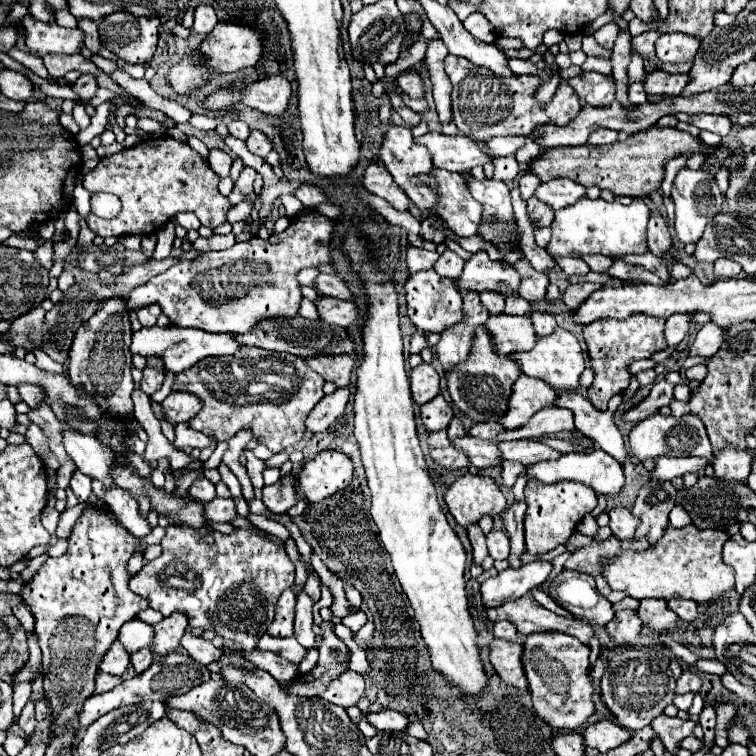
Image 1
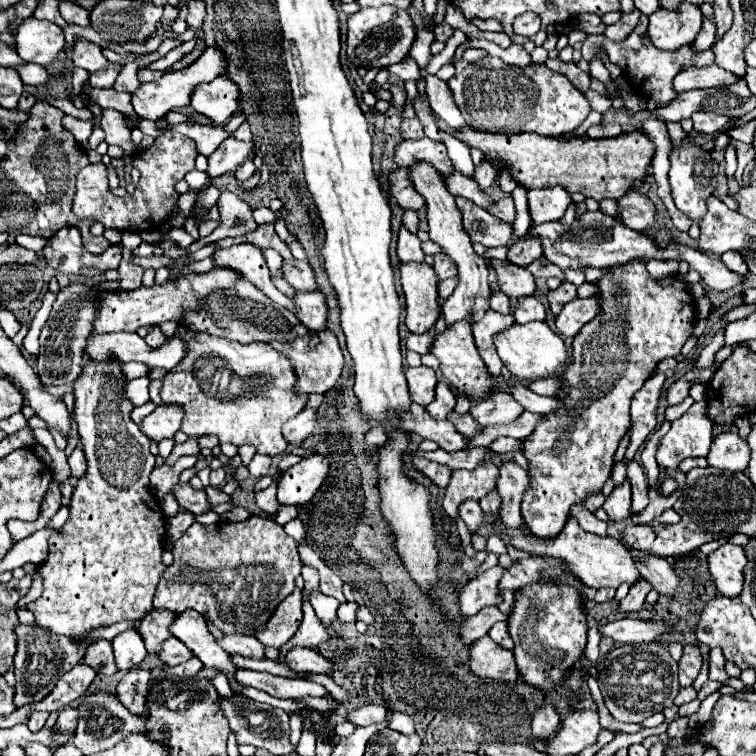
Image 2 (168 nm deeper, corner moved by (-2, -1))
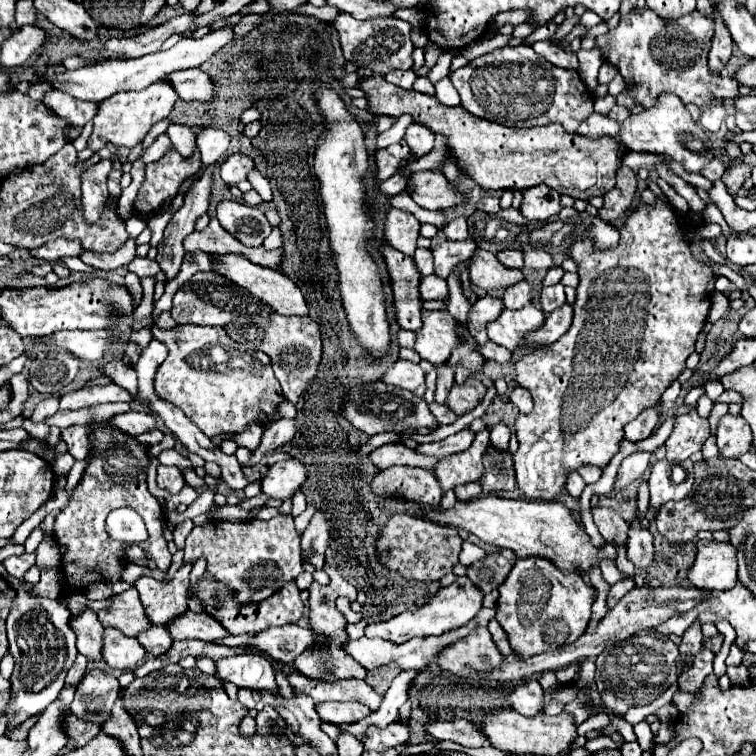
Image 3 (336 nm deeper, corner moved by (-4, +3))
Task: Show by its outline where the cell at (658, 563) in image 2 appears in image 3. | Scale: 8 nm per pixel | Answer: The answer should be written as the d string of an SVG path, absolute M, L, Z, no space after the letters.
M592 507L594 523L606 541L614 541L622 547L628 543L628 523L610 507Z

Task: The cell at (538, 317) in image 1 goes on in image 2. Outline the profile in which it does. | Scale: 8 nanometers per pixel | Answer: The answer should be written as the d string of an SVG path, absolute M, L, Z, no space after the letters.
M524 297L514 303L514 321L516 323L528 323L528 321L544 321L546 313L542 303L536 297Z

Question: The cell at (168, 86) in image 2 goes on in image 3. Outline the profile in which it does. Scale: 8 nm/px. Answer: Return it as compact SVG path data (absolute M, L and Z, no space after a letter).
M156 81L154 85L150 85L148 89L142 89L142 91L116 93L114 97L108 97L106 101L102 101L98 105L98 113L92 119L94 131L88 139L88 147L92 151L100 151L106 141L110 141L112 145L124 145L128 149L136 147L146 137L146 133L150 131L150 127L156 121L168 117L168 113L172 111L176 101L178 101L178 93L170 81Z

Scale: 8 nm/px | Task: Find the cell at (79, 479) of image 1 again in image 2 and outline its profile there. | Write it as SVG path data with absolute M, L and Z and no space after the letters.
M76 447L74 451L72 451L72 455L68 457L68 465L70 465L70 469L72 469L72 477L82 477L84 475L84 471L86 471L86 457L84 457L84 451L82 451L82 447Z

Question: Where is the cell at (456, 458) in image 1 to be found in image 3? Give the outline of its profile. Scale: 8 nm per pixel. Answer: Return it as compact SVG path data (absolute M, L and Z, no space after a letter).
M388 467L374 477L372 491L382 497L394 495L416 503L434 503L442 499L440 481L432 471L420 467Z

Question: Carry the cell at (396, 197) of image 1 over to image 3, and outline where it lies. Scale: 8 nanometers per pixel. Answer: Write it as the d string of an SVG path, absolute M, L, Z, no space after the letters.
M436 171L412 173L408 177L406 193L424 209L446 209L464 199L458 191L454 191L452 183Z

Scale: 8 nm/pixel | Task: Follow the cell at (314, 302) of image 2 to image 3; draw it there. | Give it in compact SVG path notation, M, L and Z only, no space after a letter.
M216 255L220 265L216 267L216 273L222 273L224 277L228 277L230 281L234 281L236 285L248 289L250 293L254 293L256 297L260 297L264 303L272 305L278 315L286 315L286 317L304 317L308 315L308 303L302 295L302 289L290 279L286 277L284 273L280 271L274 271L274 269L266 269L262 265L256 265L256 263L250 263L248 259L244 257L238 257L238 255Z

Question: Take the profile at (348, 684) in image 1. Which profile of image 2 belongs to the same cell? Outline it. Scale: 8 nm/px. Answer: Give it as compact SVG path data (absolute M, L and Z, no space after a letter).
M238 669L234 673L236 683L242 687L254 687L258 691L264 691L268 695L280 697L280 699L300 699L300 697L322 697L328 693L322 685L314 681L304 681L304 679L286 679L286 677L276 677L270 673L260 673L252 669Z

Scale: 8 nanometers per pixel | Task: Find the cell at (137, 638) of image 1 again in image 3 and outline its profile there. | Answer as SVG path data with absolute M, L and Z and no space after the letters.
M106 629L104 633L104 661L112 669L134 671L146 659L144 647L134 637L126 637L118 629Z

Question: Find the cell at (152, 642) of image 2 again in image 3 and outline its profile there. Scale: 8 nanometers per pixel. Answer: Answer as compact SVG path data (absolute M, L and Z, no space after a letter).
M130 587L128 591L116 595L110 609L98 613L98 619L104 627L120 629L128 637L136 637L138 633L152 627L150 619L144 613L136 587Z

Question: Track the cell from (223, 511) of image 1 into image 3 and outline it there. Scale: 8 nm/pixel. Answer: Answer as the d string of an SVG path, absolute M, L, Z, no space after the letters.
M158 465L158 487L168 493L180 493L186 487L186 479L178 467L164 467Z

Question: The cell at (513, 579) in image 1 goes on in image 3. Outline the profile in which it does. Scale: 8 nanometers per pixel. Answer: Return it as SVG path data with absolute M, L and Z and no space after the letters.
M458 577L452 585L442 587L440 593L434 595L422 609L412 611L412 613L410 611L400 613L398 617L392 617L390 621L384 621L384 623L368 625L366 637L382 637L382 639L390 639L396 643L404 643L404 641L410 641L412 637L442 635L444 631L452 631L452 629L458 629L458 627L470 623L482 609L482 597L484 595L476 583L472 583L468 577Z

